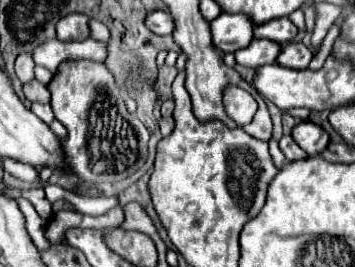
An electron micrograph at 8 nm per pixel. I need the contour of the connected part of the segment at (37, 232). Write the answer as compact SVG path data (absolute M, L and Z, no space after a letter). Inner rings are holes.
M19 199L17 203L19 203L21 213L25 215L25 221L27 221L27 231L29 231L29 235L31 235L31 239L33 239L35 247L37 247L37 243L47 243L47 239L43 237L43 225L45 225L45 219L41 219L41 217L37 215L37 211L29 205L29 201Z

